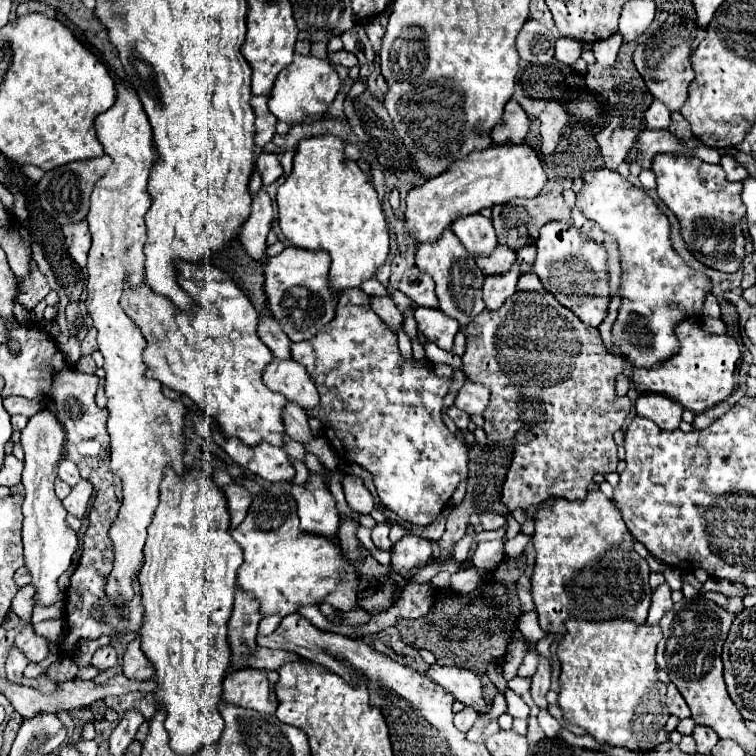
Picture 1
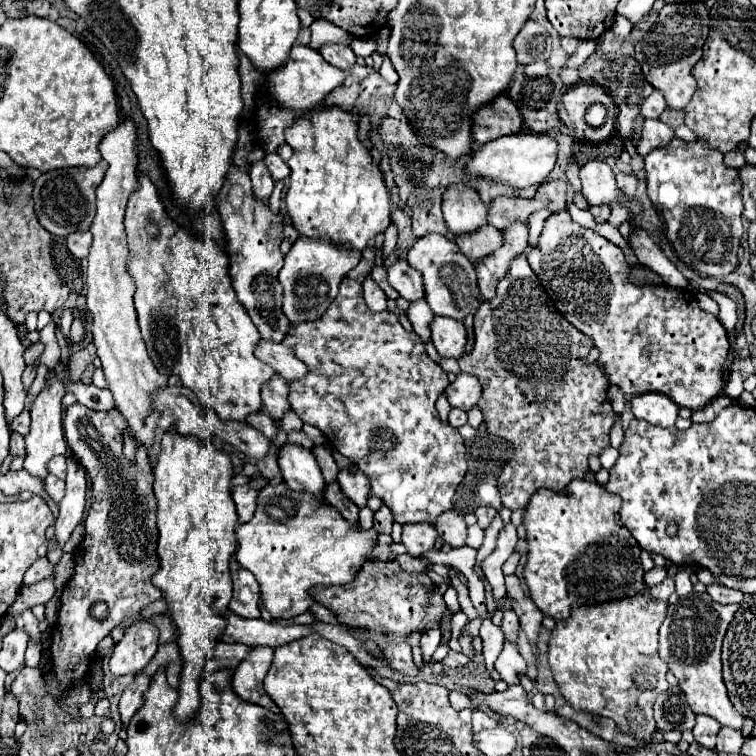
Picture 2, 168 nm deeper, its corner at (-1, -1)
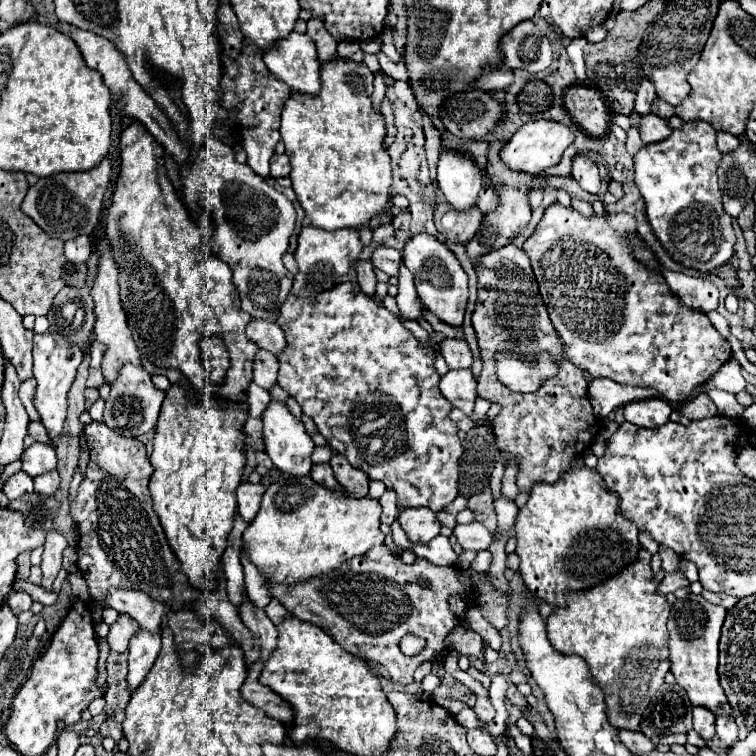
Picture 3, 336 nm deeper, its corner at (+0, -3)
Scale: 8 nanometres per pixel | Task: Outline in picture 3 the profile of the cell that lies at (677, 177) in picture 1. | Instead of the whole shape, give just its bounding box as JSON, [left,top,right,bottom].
[634,120,736,272]

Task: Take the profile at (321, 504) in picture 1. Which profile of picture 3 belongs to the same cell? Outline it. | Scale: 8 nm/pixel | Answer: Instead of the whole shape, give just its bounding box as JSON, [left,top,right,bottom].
[264,400,314,476]

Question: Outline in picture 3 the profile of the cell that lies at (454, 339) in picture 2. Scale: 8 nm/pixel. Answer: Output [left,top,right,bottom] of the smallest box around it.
[440,338,472,370]

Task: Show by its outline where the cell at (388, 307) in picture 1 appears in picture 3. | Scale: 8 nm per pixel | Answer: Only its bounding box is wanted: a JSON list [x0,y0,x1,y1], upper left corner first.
[356,260,376,298]

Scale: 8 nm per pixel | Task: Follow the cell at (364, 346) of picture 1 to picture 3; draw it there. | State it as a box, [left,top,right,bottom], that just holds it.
[278,282,464,514]

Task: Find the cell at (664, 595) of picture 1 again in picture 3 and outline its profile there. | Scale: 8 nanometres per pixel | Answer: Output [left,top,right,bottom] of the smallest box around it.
[658,572,690,594]

